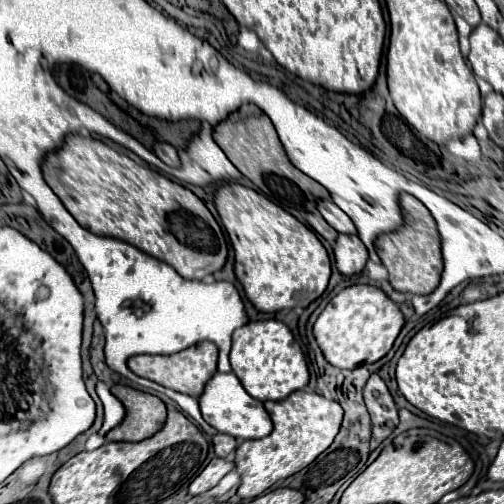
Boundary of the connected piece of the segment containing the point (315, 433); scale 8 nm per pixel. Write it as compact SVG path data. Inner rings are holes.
M297 390L285 400L265 402L265 410L273 420L273 432L259 440L245 440L237 446L235 468L241 474L241 486L237 496L251 500L261 496L277 480L287 478L309 466L323 450L327 450L339 432L343 420L343 408L335 400L327 400L317 392Z

